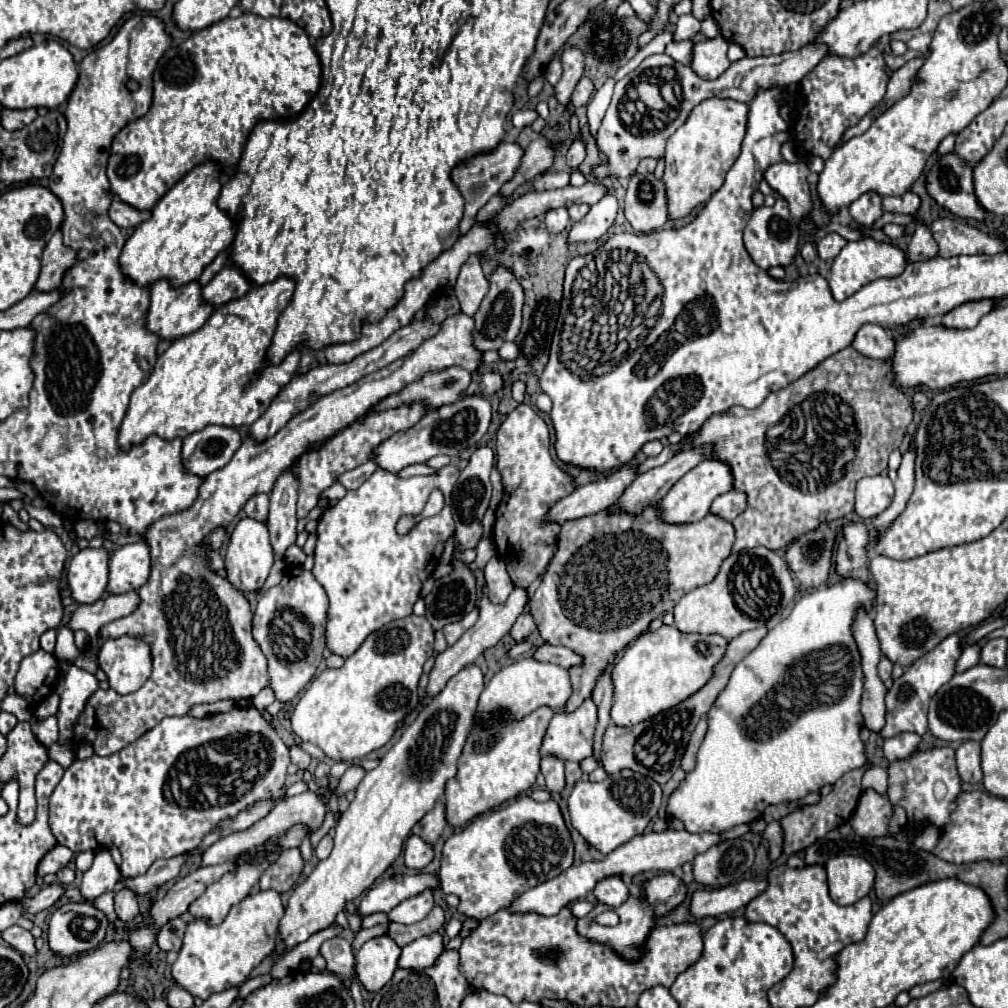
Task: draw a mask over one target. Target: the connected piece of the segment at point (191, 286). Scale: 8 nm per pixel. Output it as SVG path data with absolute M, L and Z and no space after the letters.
M158 281L150 291L150 307L146 311L146 329L162 341L174 341L178 337L194 333L208 321L212 313L212 307L202 303L200 293L202 293L202 287L198 285L198 281L192 281L178 289L170 287L168 281Z

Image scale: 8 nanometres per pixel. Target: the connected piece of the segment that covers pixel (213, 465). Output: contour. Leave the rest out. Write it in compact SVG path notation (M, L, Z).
M208 425L182 441L182 465L196 477L208 477L208 473L222 469L240 445L242 437L236 429Z

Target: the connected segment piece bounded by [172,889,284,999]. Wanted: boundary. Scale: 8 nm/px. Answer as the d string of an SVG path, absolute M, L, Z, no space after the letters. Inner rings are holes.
M266 889L248 895L234 905L220 925L210 925L208 919L192 919L186 927L178 959L172 965L174 981L200 999L208 999L212 993L242 985L250 971L272 953L276 927L282 917L284 905L280 893Z

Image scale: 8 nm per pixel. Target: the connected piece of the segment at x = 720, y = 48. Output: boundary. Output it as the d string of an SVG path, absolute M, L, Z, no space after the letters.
M720 35L716 39L700 41L694 45L692 69L704 79L718 79L730 65L726 53L728 53L728 41Z

